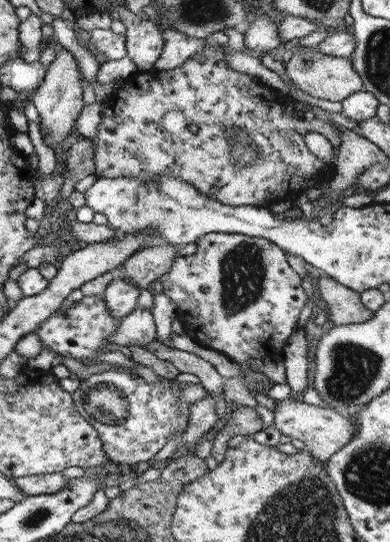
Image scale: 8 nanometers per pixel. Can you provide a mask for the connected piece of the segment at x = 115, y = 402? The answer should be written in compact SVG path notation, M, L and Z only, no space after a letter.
M109 367L106 371L95 373L81 382L72 393L74 407L88 423L99 433L103 450L115 464L123 463L141 467L167 446L167 442L177 435L182 435L189 428L190 406L206 396L207 390L199 384L180 385L176 379L159 377L158 381L146 382L138 375L130 374L124 367Z

